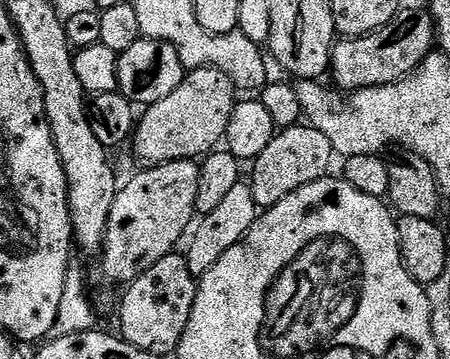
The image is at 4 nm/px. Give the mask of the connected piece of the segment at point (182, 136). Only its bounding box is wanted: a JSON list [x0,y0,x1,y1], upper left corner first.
[130,68,238,166]

